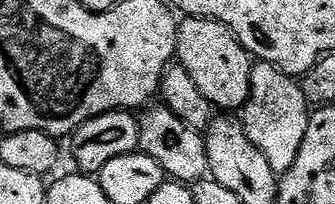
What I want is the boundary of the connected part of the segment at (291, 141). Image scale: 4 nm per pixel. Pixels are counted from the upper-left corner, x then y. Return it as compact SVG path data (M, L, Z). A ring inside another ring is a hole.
M254 62L250 95L240 111L240 121L248 140L264 152L264 160L268 160L272 172L279 176L286 174L292 164L296 164L296 156L300 156L300 144L304 144L304 135L308 133L308 120L312 107L306 101L302 91L302 83L297 77L283 72L267 62Z

